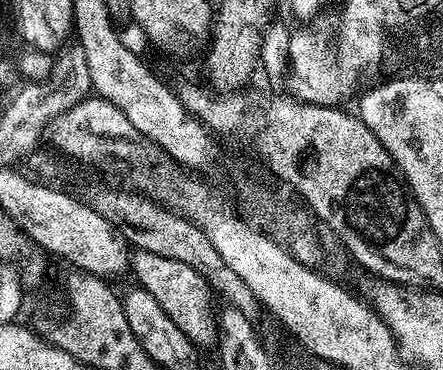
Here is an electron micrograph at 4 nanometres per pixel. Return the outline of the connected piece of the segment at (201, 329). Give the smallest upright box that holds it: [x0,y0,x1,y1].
[130,251,219,348]

